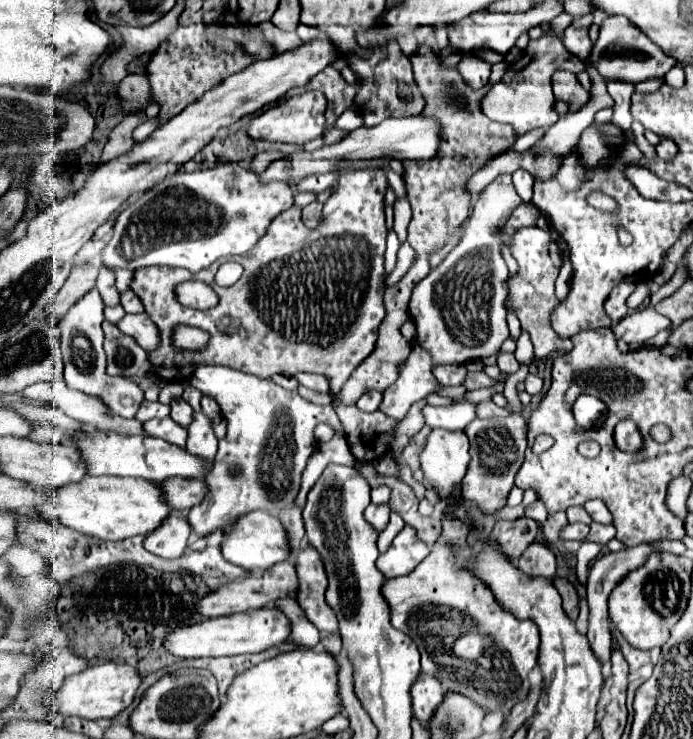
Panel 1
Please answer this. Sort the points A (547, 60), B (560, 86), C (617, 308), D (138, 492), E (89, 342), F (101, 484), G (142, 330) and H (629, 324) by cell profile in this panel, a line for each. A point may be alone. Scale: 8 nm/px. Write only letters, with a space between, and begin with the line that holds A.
A
B
C
D F
E
G
H

